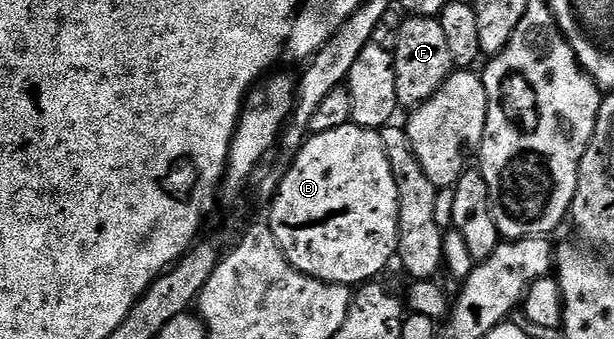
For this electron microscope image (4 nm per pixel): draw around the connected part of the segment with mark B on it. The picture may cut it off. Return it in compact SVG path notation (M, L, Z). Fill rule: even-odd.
M350 122L342 125L342 129L330 129L330 133L318 133L304 140L304 147L296 155L292 166L284 172L282 185L276 191L276 196L271 199L272 219L270 226L282 253L288 259L288 264L302 273L306 273L315 279L321 279L327 283L337 283L343 287L355 288L357 285L371 283L388 267L388 262L397 258L398 252L398 185L394 181L394 173L390 169L390 161L386 157L386 145L382 145L382 137L379 131L371 131L360 127L357 123Z

